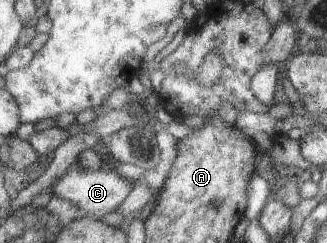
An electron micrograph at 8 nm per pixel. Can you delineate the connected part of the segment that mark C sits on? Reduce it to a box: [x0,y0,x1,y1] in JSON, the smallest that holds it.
[49,166,132,219]

